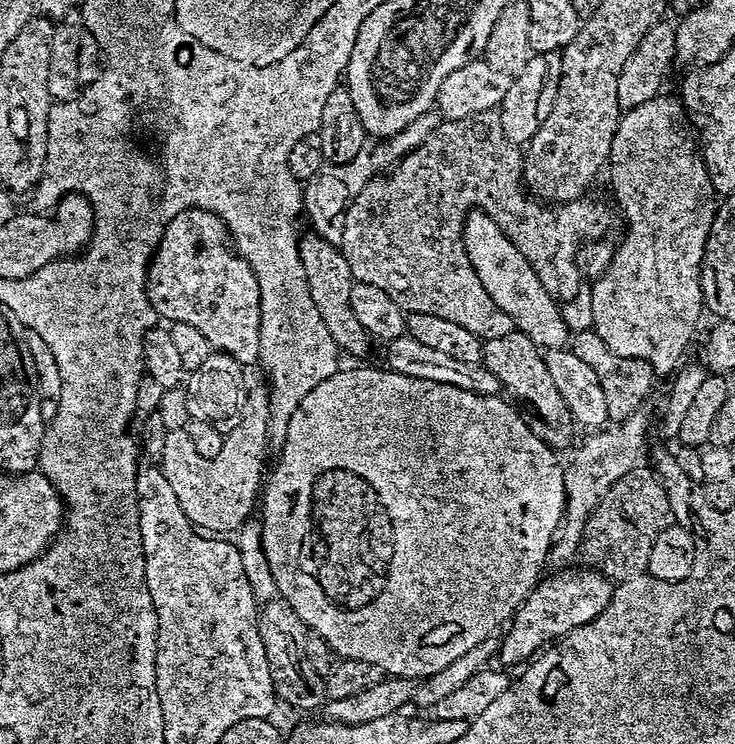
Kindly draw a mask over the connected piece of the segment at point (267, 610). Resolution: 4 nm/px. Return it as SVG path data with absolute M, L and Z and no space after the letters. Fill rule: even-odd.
M282 599L268 601L259 609L256 618L256 629L262 638L262 650L266 650L266 662L270 666L270 678L276 691L277 701L289 704L292 708L301 708L302 711L308 712L311 708L319 709L325 703L324 695L324 677L316 673L310 665L304 660L304 651L306 650L306 634L308 627L294 614L294 610L289 604Z

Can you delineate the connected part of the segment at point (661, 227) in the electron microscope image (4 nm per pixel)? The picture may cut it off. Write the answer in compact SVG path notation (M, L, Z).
M657 94L652 100L642 102L638 106L627 109L621 115L616 133L612 139L610 146L610 154L608 155L608 164L610 172L612 168L612 188L616 191L616 200L620 203L620 208L624 211L624 220L628 223L628 233L624 236L624 241L615 245L615 252L612 256L608 268L604 272L599 273L595 277L592 284L592 295L590 301L593 308L593 322L591 331L598 334L598 338L602 338L602 342L606 342L606 346L616 349L617 352L629 356L630 358L642 358L646 362L650 362L653 373L657 377L671 377L673 373L681 367L680 359L684 356L684 351L688 348L688 343L692 340L692 335L696 332L696 327L700 324L700 311L705 311L706 305L704 295L700 289L700 265L704 262L704 247L708 241L710 234L710 226L714 222L714 214L718 207L717 197L712 191L712 183L708 177L708 171L704 165L701 153L688 141L688 136L684 133L685 125L679 124L679 120L685 119L686 113L675 99L664 96L665 94Z

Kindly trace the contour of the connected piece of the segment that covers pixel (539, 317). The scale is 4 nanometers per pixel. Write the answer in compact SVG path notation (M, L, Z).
M473 210L464 217L464 249L478 274L478 282L482 282L496 305L510 314L515 331L526 334L540 350L569 347L570 331L563 320L561 305L538 282L538 274L534 274L528 259L502 234L499 223L487 212Z

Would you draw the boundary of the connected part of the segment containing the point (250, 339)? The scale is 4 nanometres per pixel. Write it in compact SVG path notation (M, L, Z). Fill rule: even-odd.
M184 208L166 226L164 236L148 262L144 293L153 306L168 304L175 322L190 322L210 342L212 349L230 354L239 364L255 365L260 359L260 291L254 270L230 243L228 227L220 216L201 208Z

